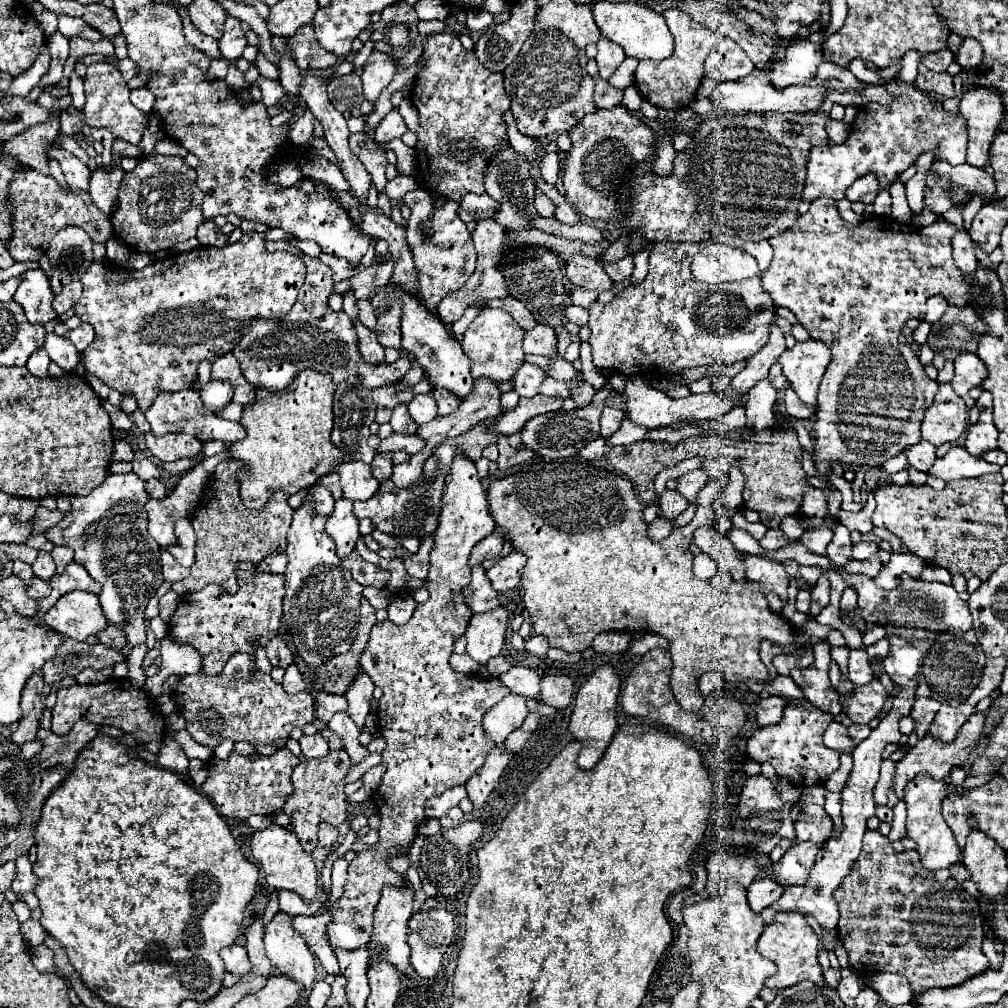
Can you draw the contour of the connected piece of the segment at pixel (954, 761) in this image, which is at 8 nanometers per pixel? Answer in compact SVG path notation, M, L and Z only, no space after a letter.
M971 714L971 718L967 718L967 722L961 726L961 734L957 734L955 742L939 742L937 738L933 738L933 736L927 732L927 736L925 736L921 742L917 742L917 746L915 746L913 750L909 750L901 762L897 762L897 774L895 774L895 778L893 778L897 798L903 798L907 782L911 782L911 780L913 780L917 774L921 774L921 772L929 772L931 776L937 776L937 780L943 780L945 776L949 776L949 772L951 772L955 766L965 766L967 758L971 756L971 752L975 750L975 746L977 746L979 740L981 740L983 724L985 724L985 716L983 716L983 714Z

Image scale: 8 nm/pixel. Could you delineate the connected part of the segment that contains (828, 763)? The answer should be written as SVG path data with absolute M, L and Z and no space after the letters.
M789 703L783 712L783 720L775 726L759 728L747 742L747 752L759 762L769 762L779 776L789 778L795 786L823 784L829 774L839 768L839 754L823 744L823 732L833 720L831 714L815 708L813 704Z

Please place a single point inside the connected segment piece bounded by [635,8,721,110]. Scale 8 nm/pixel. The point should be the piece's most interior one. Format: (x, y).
(671, 84)

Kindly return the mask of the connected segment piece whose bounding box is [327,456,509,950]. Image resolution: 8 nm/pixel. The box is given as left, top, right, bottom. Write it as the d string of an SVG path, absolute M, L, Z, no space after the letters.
M455 456L451 464L451 474L447 478L447 488L443 492L443 510L439 528L435 532L435 546L431 548L431 570L429 570L429 600L419 604L411 616L411 620L403 626L395 626L391 620L377 622L371 630L371 640L367 644L367 650L361 656L361 668L369 674L375 686L383 690L383 698L379 700L377 710L377 726L381 730L381 736L387 742L387 748L383 752L383 764L387 766L387 772L381 780L381 786L373 794L373 802L381 816L381 840L373 850L363 850L357 854L357 858L349 864L349 880L345 884L345 892L339 898L337 914L331 914L333 920L327 926L327 938L333 948L345 948L355 950L369 942L371 938L371 926L373 926L373 912L381 898L383 884L399 884L403 876L393 872L387 866L387 860L393 856L401 856L401 846L409 846L415 840L417 834L417 822L425 818L423 806L429 796L437 796L445 792L447 788L465 784L475 770L479 770L489 754L491 748L495 748L495 742L487 738L483 730L483 716L485 712L495 706L503 696L509 694L507 686L499 682L499 678L481 678L475 674L461 674L455 672L449 666L449 656L453 654L453 644L459 636L465 634L467 622L471 620L471 608L465 602L463 590L471 582L471 568L469 568L469 556L473 546L489 536L495 530L495 520L489 512L489 502L485 496L485 490L481 488L481 480L477 476L475 464L465 456Z

